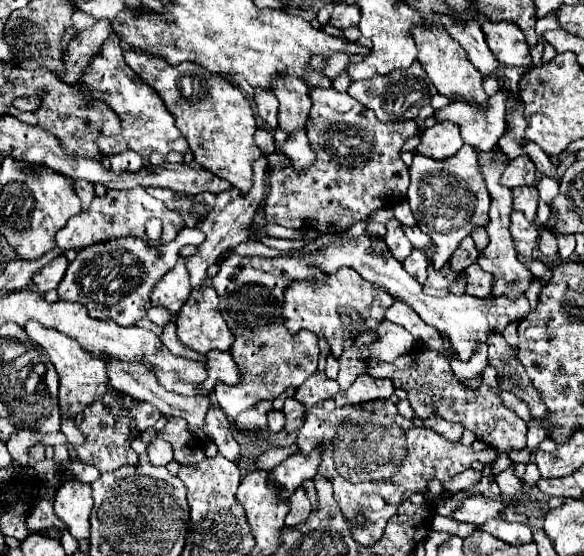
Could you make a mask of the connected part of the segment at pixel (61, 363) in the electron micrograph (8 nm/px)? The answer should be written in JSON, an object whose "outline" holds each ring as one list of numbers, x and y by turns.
{"outline":[[26,323,24,331,28,333,30,339,34,339,38,345,44,347,50,363,58,371,58,377,60,377,58,405,60,405,60,417,62,417,62,431,68,433,68,425,72,425,76,415,82,413,84,407,98,395,102,395,106,399,106,403,110,403,114,415,120,415,118,397,106,389,108,377,106,377,104,363,98,363,98,359,90,359,90,355,86,355,86,351,82,351,82,347,78,347,78,343,74,343,74,339,68,339,68,335,62,335,60,331,50,331,50,327,42,327,42,323]]}

